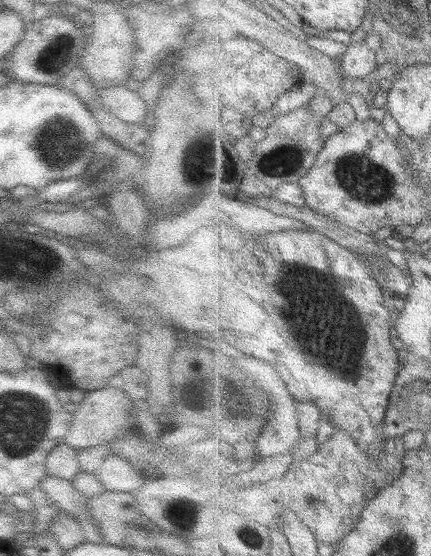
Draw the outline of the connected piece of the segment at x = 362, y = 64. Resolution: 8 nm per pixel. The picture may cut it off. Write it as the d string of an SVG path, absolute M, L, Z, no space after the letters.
M364 41L353 42L342 56L340 72L344 78L362 78L374 72L379 64L376 50Z

